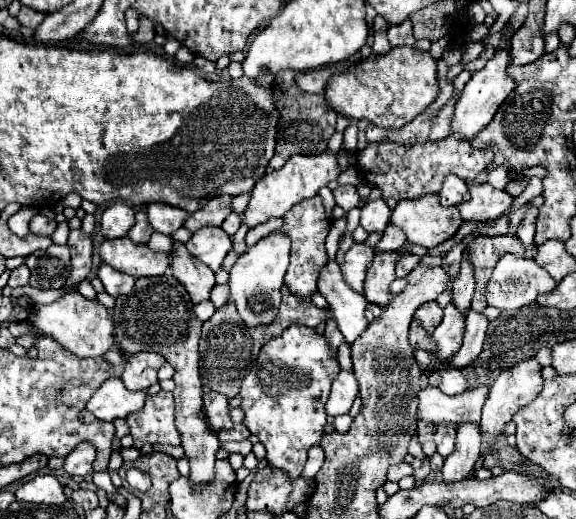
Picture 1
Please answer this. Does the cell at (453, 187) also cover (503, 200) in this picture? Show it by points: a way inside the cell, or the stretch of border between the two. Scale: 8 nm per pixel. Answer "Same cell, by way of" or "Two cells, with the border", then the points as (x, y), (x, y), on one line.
Two cells, with the border (456, 206), (460, 203), (465, 203), (467, 200), (469, 200), (470, 183)

